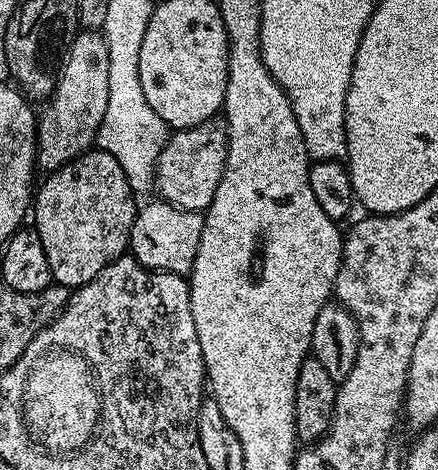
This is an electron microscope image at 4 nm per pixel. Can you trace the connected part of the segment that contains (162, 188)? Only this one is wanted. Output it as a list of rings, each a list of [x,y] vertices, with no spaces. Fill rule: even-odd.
[[[217,120],[186,130],[173,130],[165,142],[163,152],[159,152],[155,175],[156,193],[161,193],[158,195],[172,206],[184,210],[208,210],[215,196],[215,188],[219,188],[219,180],[223,180],[228,143],[224,125]]]

